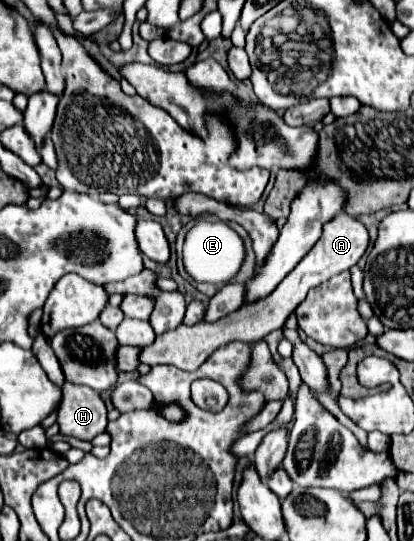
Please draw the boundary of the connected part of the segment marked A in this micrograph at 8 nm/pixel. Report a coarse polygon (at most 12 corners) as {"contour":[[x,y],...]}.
{"contour":[[338,213],[256,303],[158,335],[140,363],[196,371],[232,339],[284,327],[312,287],[356,265],[366,227]]}

